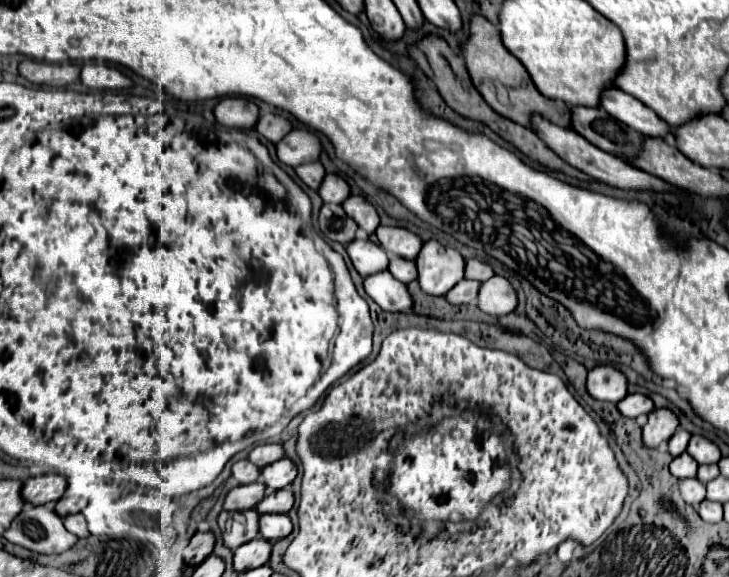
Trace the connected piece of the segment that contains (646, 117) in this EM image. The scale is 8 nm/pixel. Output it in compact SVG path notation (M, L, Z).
M608 87L600 95L600 107L606 109L614 119L626 123L628 127L640 131L648 137L668 137L666 123L644 103L640 103L636 97L624 93L618 87Z

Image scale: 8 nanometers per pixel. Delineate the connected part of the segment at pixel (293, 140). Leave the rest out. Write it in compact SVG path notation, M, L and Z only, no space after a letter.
M292 129L276 145L276 155L284 165L298 167L302 163L310 163L310 161L316 161L320 157L320 143L310 131Z

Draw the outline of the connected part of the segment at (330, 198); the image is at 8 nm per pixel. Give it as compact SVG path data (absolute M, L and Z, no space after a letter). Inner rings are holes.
M326 175L318 189L318 195L324 203L342 203L350 195L350 187L338 175Z

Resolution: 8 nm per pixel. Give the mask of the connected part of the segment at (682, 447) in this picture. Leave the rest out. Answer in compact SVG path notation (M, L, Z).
M678 429L678 431L672 435L672 439L668 441L668 451L670 451L670 455L672 455L672 457L682 455L682 453L686 451L686 447L688 447L688 441L690 441L690 433L684 431L684 429Z

